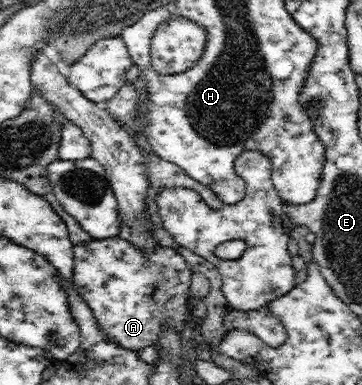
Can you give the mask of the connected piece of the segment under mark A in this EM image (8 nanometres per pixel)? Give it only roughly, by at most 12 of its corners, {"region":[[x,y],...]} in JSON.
{"region":[[115,236],[73,248],[75,288],[136,352],[183,332],[193,270]]}

